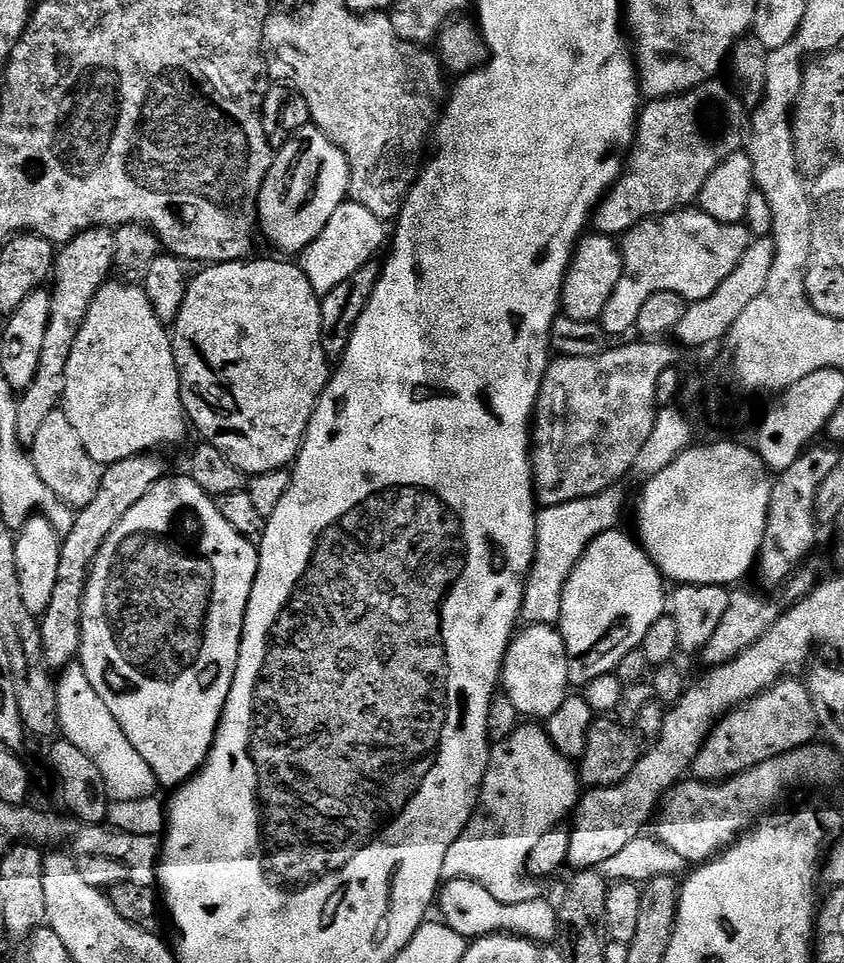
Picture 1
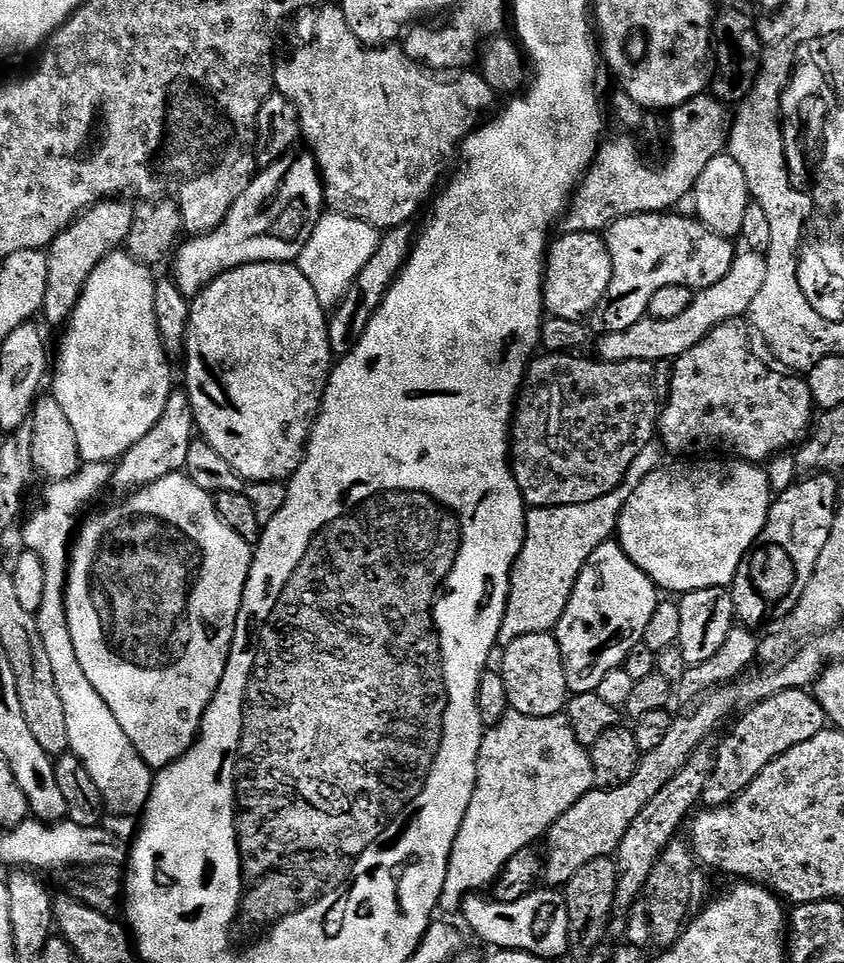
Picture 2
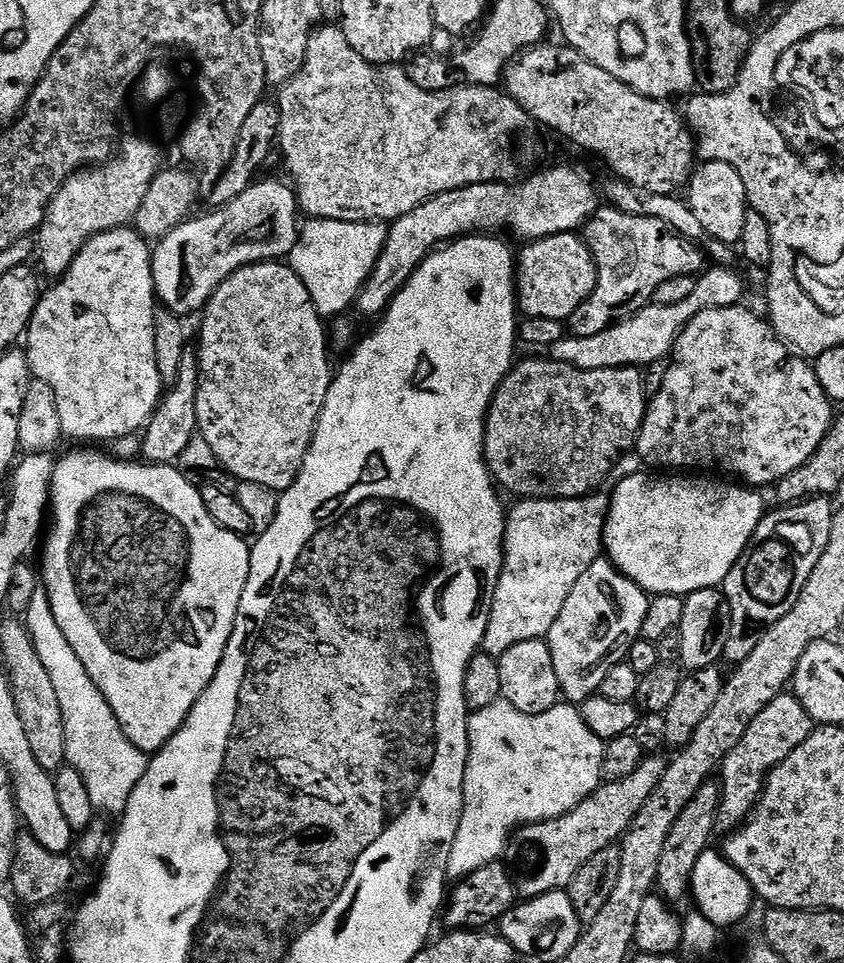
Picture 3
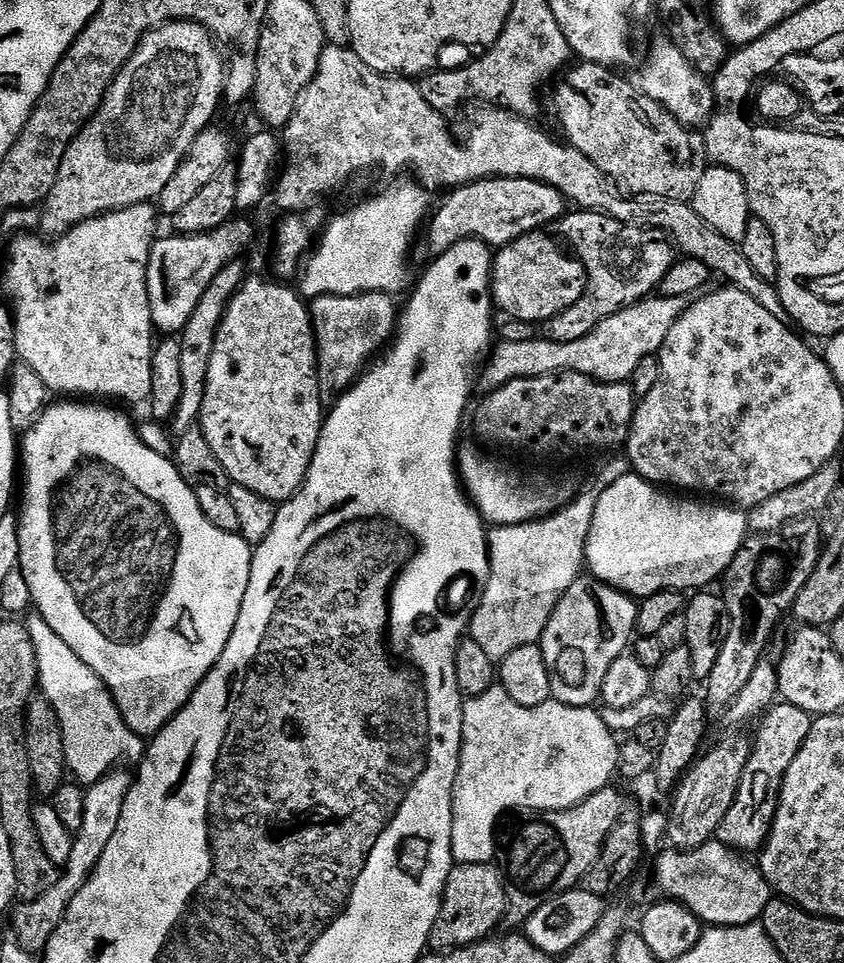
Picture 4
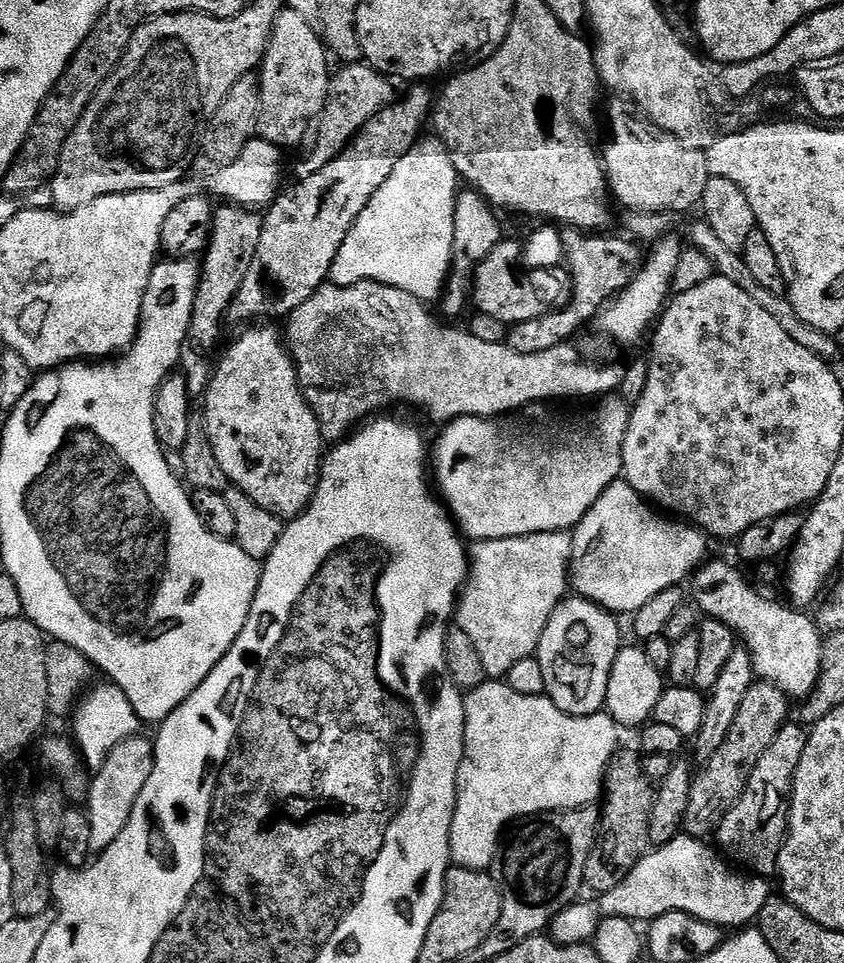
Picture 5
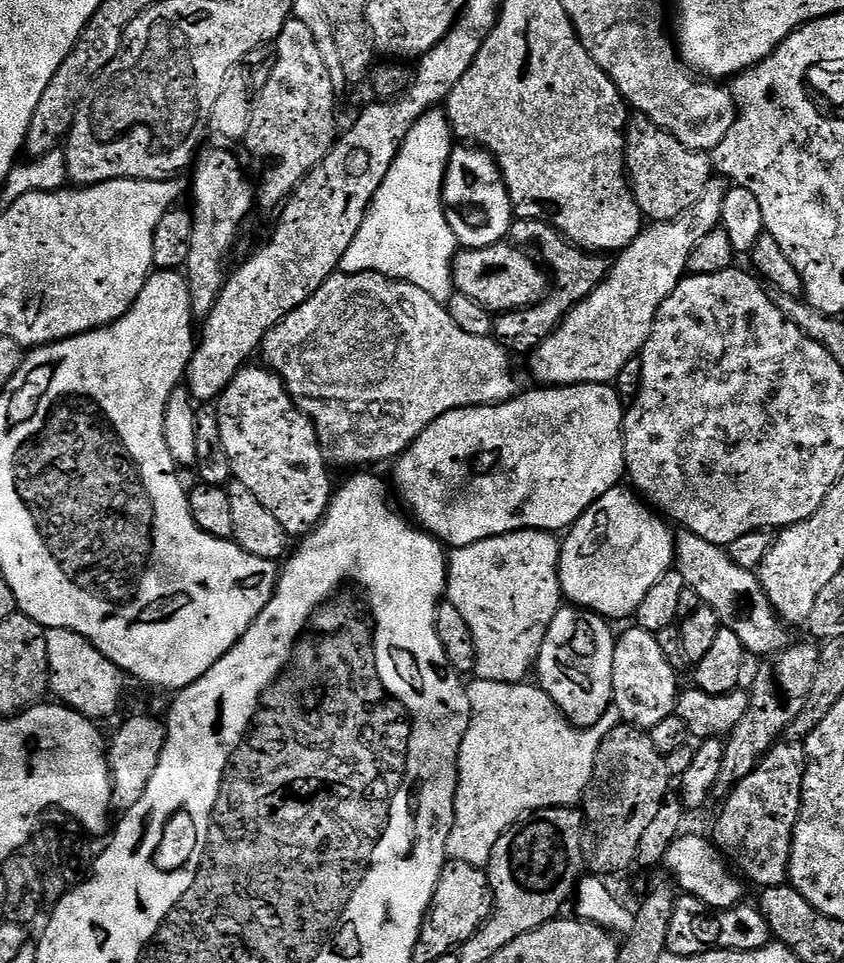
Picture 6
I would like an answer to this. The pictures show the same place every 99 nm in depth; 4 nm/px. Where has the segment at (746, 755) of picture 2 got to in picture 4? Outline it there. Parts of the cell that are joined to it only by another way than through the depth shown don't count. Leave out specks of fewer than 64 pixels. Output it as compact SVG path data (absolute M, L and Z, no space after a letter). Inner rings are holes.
M783 702L773 704L763 715L758 724L760 733L754 736L750 762L744 771L736 801L734 806L730 806L726 818L722 818L718 833L721 844L735 848L741 854L752 854L748 853L752 851L755 853L767 844L780 806L780 791L790 770L790 762L798 758L798 750L802 750L810 734L813 719L806 710L798 710L798 706Z

